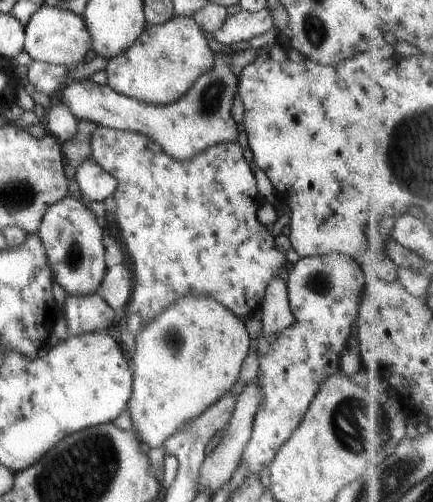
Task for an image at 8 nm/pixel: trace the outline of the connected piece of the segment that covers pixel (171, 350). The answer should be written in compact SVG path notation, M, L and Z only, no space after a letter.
M190 294L182 296L173 304L170 304L161 314L158 314L148 325L142 327L140 333L135 338L135 349L131 352L132 361L134 361L133 374L133 390L131 398L128 400L127 413L132 419L133 432L141 443L146 443L150 448L162 447L164 440L180 431L189 421L197 418L203 411L206 411L211 405L214 405L223 395L230 393L230 389L239 381L240 367L246 356L250 353L251 338L246 332L246 323L238 319L224 305L218 303L215 299L208 296L199 296L198 294Z

